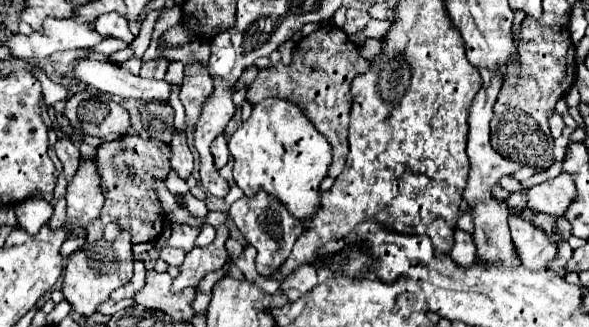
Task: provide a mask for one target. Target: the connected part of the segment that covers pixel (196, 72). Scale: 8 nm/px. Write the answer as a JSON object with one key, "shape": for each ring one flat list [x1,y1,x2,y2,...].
{"shape":[[184,63,184,81,180,85,180,101,186,109,188,123,196,125,204,99,212,93,212,81,208,69,200,63]]}

